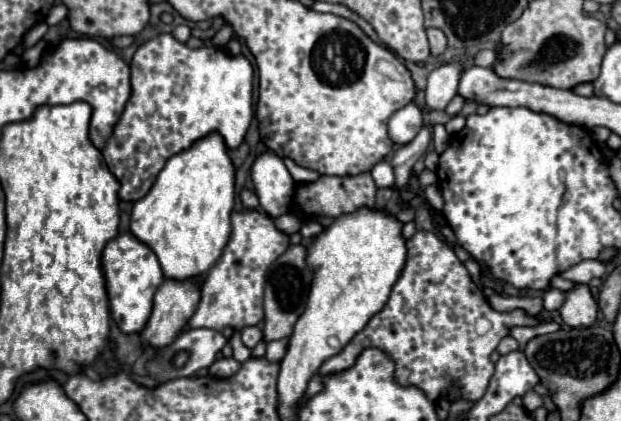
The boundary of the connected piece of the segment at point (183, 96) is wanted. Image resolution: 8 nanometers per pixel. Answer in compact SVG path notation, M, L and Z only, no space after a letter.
M172 35L142 43L130 63L132 95L120 115L102 155L110 173L120 181L120 201L142 199L166 161L198 139L218 133L226 149L236 149L252 121L252 65L216 47L190 49Z

